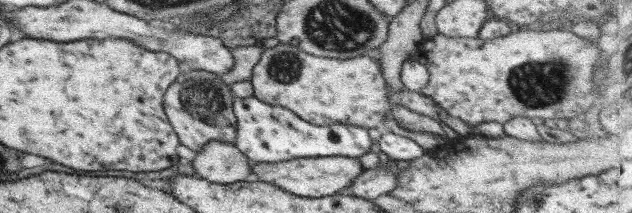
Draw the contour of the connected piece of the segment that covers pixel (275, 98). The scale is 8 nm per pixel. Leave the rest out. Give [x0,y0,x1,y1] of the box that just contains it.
[250,43,392,130]

